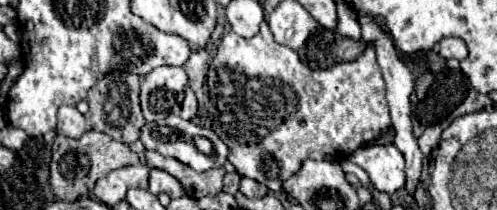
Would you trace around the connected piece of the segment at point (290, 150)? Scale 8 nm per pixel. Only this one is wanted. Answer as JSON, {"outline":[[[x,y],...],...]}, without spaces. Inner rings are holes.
{"outline":[[[262,22],[262,28],[256,36],[252,38],[242,38],[238,36],[236,32],[228,32],[224,34],[218,50],[216,50],[216,56],[210,64],[210,72],[208,72],[208,90],[210,90],[210,102],[214,104],[214,110],[212,110],[212,130],[218,134],[218,138],[230,148],[230,154],[228,154],[228,160],[234,164],[236,172],[244,178],[252,178],[260,184],[264,184],[266,188],[270,188],[270,192],[278,192],[282,190],[282,184],[294,176],[302,162],[306,158],[312,158],[312,160],[336,160],[336,162],[342,162],[346,158],[350,158],[350,154],[354,150],[358,150],[362,144],[370,142],[370,140],[376,140],[382,132],[388,130],[390,126],[390,112],[388,112],[388,104],[386,104],[386,84],[384,84],[384,78],[380,74],[380,68],[376,64],[376,54],[374,54],[374,48],[368,46],[364,50],[364,54],[354,60],[354,62],[342,62],[342,64],[334,64],[332,68],[326,68],[326,70],[320,70],[320,76],[310,76],[312,70],[308,66],[304,66],[298,58],[298,54],[292,50],[292,48],[286,48],[282,44],[278,44],[270,32],[270,26],[268,22]]]}

